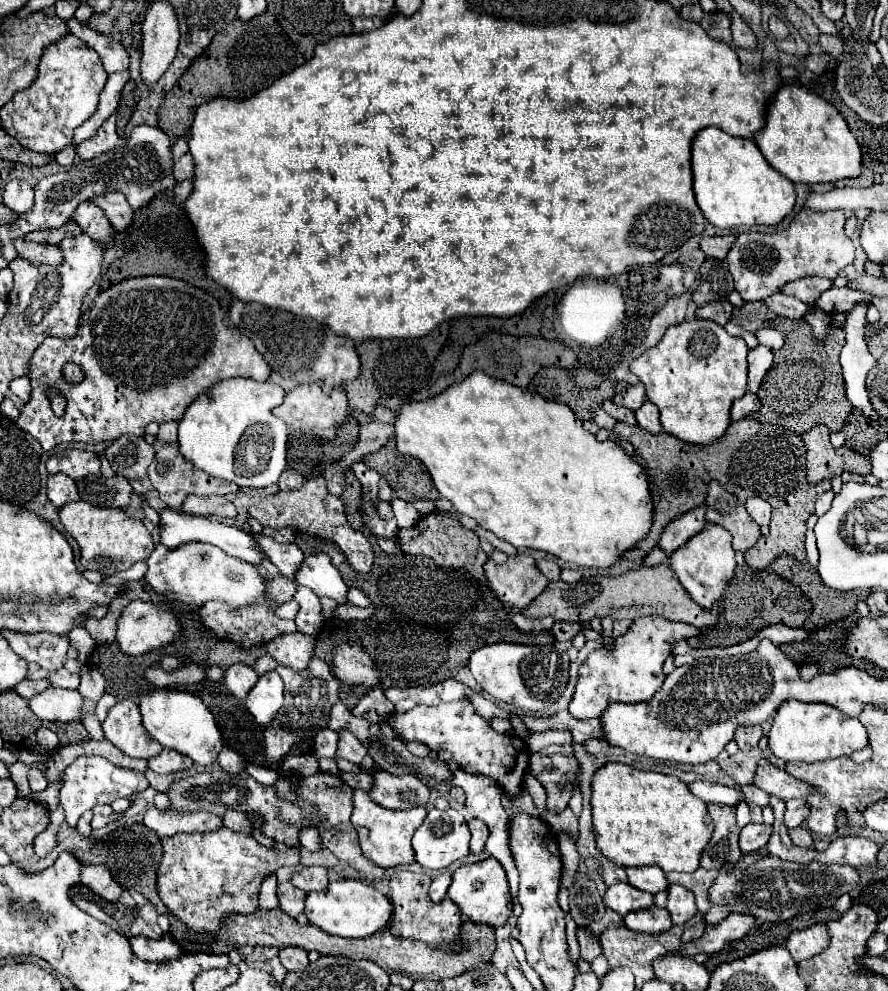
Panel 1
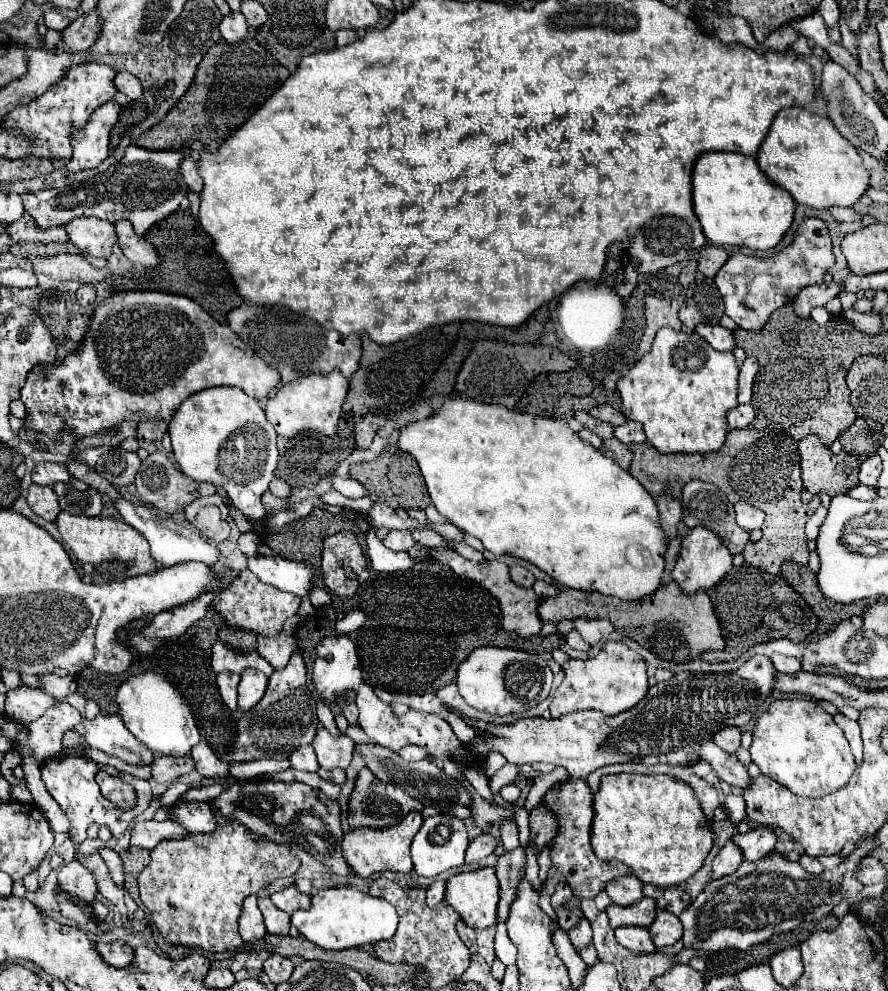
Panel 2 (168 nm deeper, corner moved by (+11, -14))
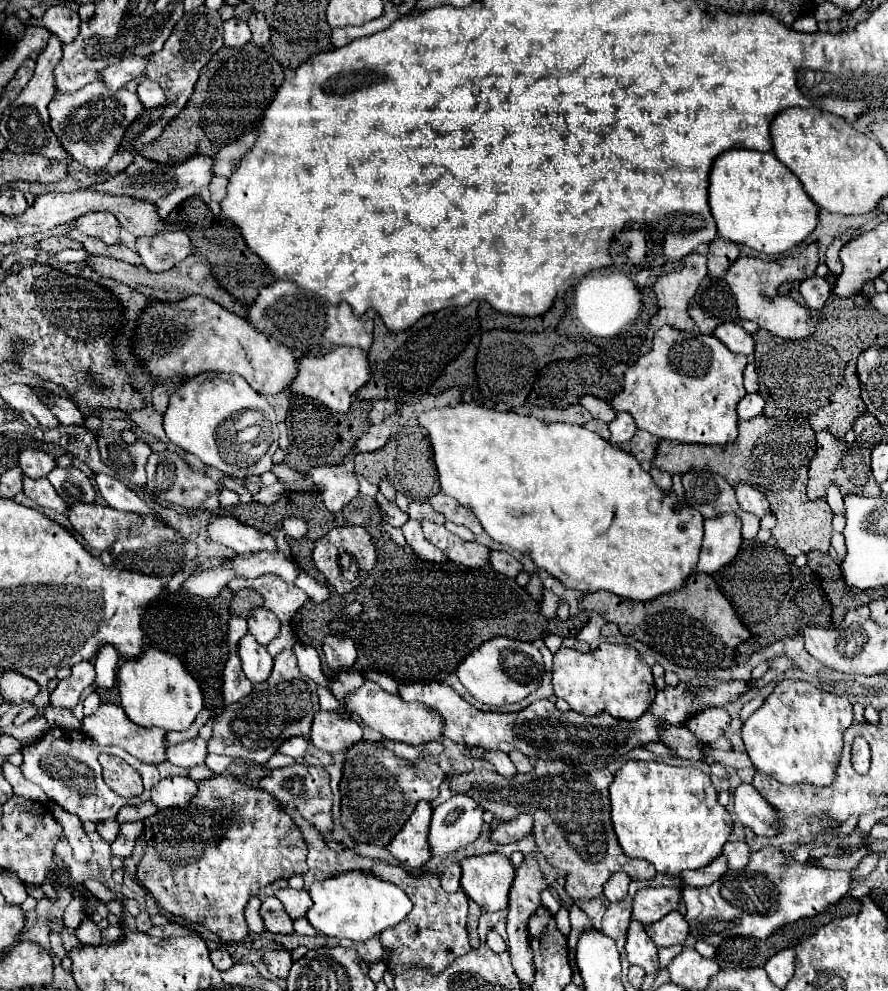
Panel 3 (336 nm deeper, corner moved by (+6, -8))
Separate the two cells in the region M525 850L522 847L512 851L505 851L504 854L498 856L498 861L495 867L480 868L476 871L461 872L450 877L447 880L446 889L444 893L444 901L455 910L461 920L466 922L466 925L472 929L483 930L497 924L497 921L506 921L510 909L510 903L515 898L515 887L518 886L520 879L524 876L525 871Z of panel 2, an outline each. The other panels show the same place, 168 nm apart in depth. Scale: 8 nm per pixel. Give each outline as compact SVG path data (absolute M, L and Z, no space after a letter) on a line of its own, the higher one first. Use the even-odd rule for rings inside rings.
M522 847L512 851L505 851L498 856L495 871L499 880L499 901L497 908L497 921L506 921L510 903L515 898L515 887L525 871L525 850Z
M495 867L453 875L447 880L444 901L472 929L496 925L499 880Z

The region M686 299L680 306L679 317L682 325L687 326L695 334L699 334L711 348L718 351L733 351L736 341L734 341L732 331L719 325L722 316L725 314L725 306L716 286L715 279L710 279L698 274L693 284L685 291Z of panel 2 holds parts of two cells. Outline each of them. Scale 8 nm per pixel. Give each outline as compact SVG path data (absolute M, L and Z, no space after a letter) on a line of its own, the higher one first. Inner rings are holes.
M698 274L685 293L686 299L679 310L682 325L693 331L699 324L720 323L725 314L725 306L715 279Z
M699 324L694 328L694 333L699 334L711 348L718 351L733 351L736 341L734 341L732 331L719 324Z

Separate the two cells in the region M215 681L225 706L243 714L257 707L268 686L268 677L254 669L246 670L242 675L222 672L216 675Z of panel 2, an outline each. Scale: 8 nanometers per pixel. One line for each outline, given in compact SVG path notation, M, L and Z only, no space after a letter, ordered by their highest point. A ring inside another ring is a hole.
M254 669L246 670L238 684L237 712L245 714L253 711L264 698L267 686L268 677L262 672Z
M231 672L217 674L215 679L219 696L222 697L225 706L233 712L237 712L237 693L240 679L241 675Z

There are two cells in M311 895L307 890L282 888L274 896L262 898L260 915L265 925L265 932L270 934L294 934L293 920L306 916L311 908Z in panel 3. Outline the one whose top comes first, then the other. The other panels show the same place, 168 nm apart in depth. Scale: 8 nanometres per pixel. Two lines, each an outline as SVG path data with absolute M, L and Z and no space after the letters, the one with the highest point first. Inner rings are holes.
M282 888L277 890L275 895L283 904L283 908L290 920L306 916L307 910L312 906L311 895L307 890L294 890L294 888Z
M276 896L262 898L260 915L265 925L265 932L270 934L294 934L293 921L287 917L281 901Z

